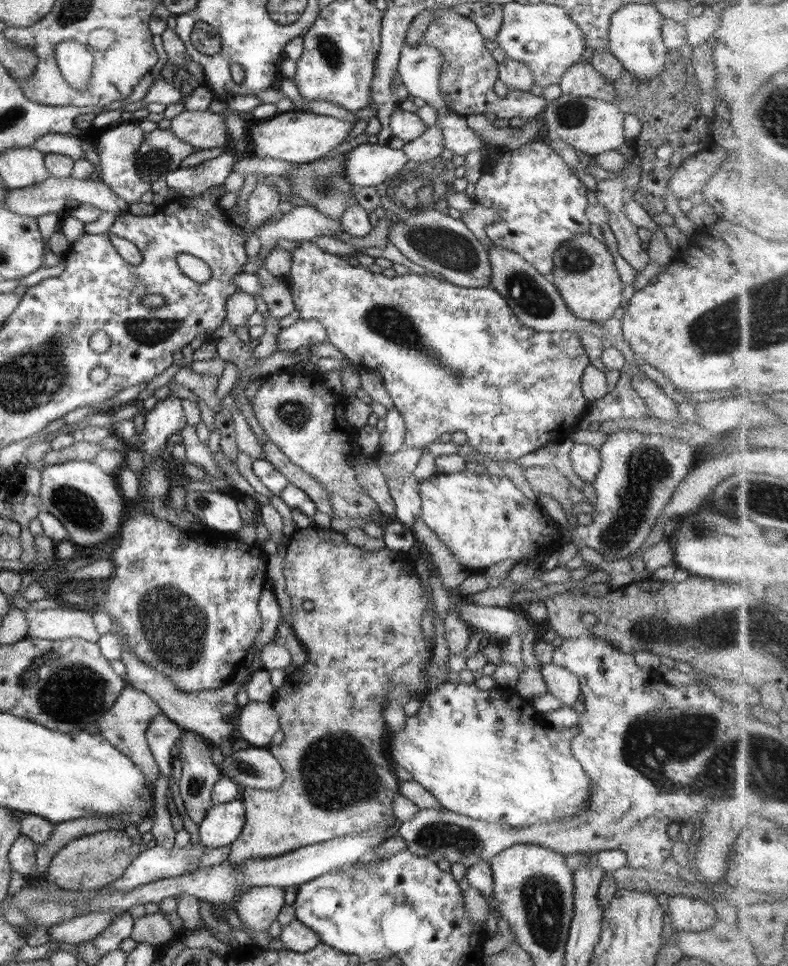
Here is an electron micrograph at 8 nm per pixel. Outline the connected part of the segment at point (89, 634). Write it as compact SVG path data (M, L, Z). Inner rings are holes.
M61 602L58 608L31 612L27 636L44 640L82 638L97 644L101 635L96 631L92 615L91 612Z

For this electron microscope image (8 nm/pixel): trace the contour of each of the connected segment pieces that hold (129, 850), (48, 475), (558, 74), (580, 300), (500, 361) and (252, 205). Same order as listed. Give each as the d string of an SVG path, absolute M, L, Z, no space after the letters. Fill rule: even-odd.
M118 829L81 836L54 854L43 879L72 892L98 891L122 877L140 852L139 845Z
M69 461L61 464L45 466L41 472L40 498L43 500L44 510L48 511L64 526L67 540L80 546L94 546L102 540L114 537L121 530L125 520L126 500L121 495L114 475L107 474L92 461Z
M512 1L503 4L503 21L496 43L507 58L526 64L534 75L535 84L543 89L550 84L559 84L566 70L580 63L582 54L587 50L584 33L570 20L566 9L544 2L520 4Z
M579 232L574 238L561 244L553 261L549 277L574 316L593 322L606 321L624 305L624 283L618 276L612 254L606 245L589 232Z
M302 241L294 250L291 250L292 266L285 276L289 286L295 310L300 319L317 320L327 332L327 341L334 345L345 358L349 358L359 367L377 370L392 398L395 410L404 417L406 424L406 437L403 443L405 448L418 449L430 443L438 442L444 433L453 434L461 431L466 434L468 443L488 458L501 461L516 461L518 458L532 454L550 442L562 442L572 438L573 429L578 427L578 420L583 418L589 406L589 401L582 393L582 375L584 369L591 364L579 336L573 331L564 332L538 332L533 328L524 326L523 322L512 312L507 300L492 287L466 288L457 284L438 279L433 274L418 275L408 272L405 275L386 277L382 273L372 273L362 266L353 266L348 263L347 257L324 252L312 241Z
M271 182L258 183L248 198L248 212L242 235L249 236L257 226L268 221L279 210L281 200L278 193L278 188Z

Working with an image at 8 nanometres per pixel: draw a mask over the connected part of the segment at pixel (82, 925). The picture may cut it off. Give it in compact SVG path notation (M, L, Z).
M112 911L106 913L91 913L86 916L76 916L66 919L62 924L48 928L49 943L57 946L78 945L93 941L100 932L108 928L118 914Z

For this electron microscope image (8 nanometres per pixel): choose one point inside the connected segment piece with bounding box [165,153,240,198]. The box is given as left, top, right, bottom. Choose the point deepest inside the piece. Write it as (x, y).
(191, 182)

